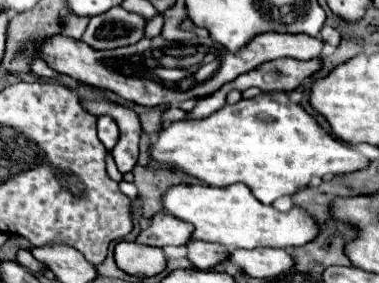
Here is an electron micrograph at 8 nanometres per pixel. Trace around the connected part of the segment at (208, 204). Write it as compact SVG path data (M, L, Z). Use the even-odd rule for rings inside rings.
M234 183L230 187L174 185L170 191L166 191L162 201L166 211L196 227L194 239L220 243L228 247L228 251L254 247L300 247L320 235L318 221L302 207L292 207L284 213L272 205L262 205L244 183Z

